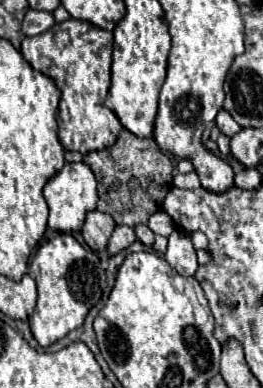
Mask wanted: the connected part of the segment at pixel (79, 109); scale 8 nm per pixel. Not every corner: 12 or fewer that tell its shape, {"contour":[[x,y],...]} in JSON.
{"contour":[[77,19],[25,37],[21,53],[61,91],[67,151],[107,149],[111,31]]}

